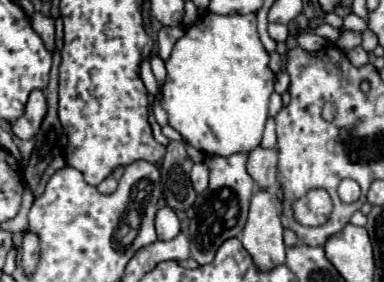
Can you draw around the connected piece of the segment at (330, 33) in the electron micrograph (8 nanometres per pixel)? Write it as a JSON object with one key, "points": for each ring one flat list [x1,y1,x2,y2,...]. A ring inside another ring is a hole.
{"points":[[322,24,322,26,316,26,316,28,304,28,304,30,298,28,298,32,312,32,312,34,324,36,324,38,328,38,332,44,336,44,336,38,338,38,338,34,340,34,340,30,334,30,330,24]]}

